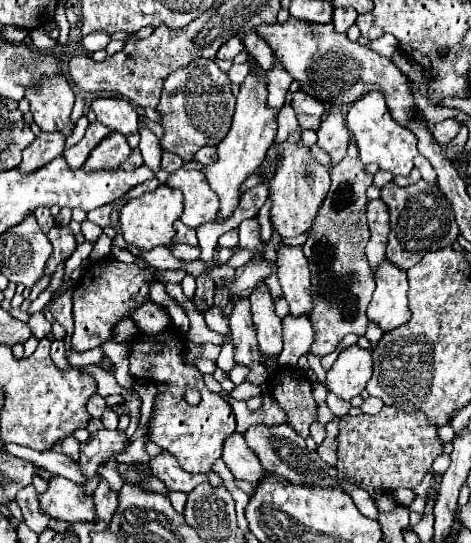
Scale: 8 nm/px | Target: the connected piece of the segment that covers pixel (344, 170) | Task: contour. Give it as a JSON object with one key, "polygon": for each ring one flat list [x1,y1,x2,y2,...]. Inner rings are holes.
{"polygon":[[351,143,347,157,331,169,331,189,315,217,311,235,303,245,303,253,309,259,311,285,313,285,313,311,311,325,315,331,313,355,333,353,341,339,349,333,365,335,367,315,365,309,371,301,375,281,365,257,365,245,369,241,367,227,367,189,373,185,373,175,365,171,357,155,357,145]]}

